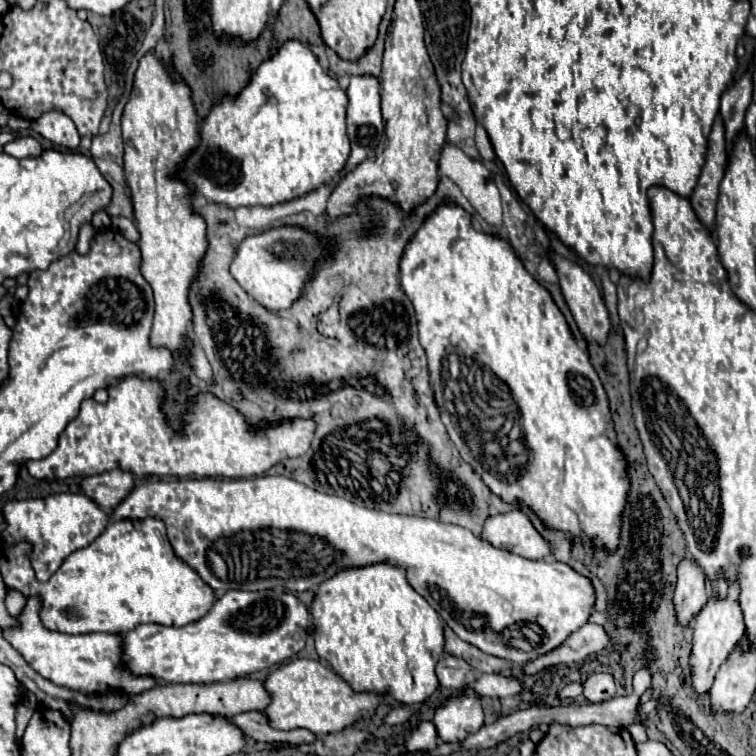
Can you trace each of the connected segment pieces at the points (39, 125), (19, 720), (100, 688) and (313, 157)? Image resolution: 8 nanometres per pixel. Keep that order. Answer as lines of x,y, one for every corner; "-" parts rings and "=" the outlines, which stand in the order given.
50,110
38,120
34,120
32,130
48,138
52,144
66,148
66,150
76,150
80,144
80,134
74,122
60,110
=
24,704
18,706
18,710
16,710
16,724
18,724
16,738
18,738
18,740
24,736
24,730
26,730
26,724
28,724
28,720
30,720
32,712
34,712
34,708
30,708
30,706
24,706
=
30,596
28,598
28,606
24,608
24,612
18,616
20,626
12,628
12,630
4,630
4,638
16,648
20,650
20,654
24,656
24,660
44,678
48,678
52,684
56,686
64,686
82,694
106,694
106,692
122,692
122,694
140,694
144,690
150,690
158,684
158,680
154,676
148,674
134,674
128,670
128,666
122,662
122,646
124,646
124,636
122,634
84,634
84,636
70,636
64,632
56,632
56,630
48,630
42,626
40,622
40,612
42,608
42,598
40,596
=
286,40
284,44
280,44
280,48
276,50
276,54
272,54
268,60
264,60
256,70
252,70
250,74
250,80
248,84
240,90
240,94
236,96
222,96
218,104
214,104
210,108
210,112
204,116
202,124
200,124
200,138
198,138
198,144
196,148
186,156
186,160
180,164
178,172
172,176
174,180
180,180
184,182
188,188
192,188
194,196
204,196
208,202
216,202
216,204
222,204
222,206
228,206
228,208
238,208
238,206
274,206
274,204
282,204
282,202
288,202
288,200
294,200
302,194
308,194
324,184
328,184
342,168
344,168
344,162
348,160
348,154
350,154
350,142
348,142
348,136
346,136
346,104
348,104
348,96
346,92
340,88
338,84
338,78
328,74
318,58
314,56
314,52
302,44
300,40

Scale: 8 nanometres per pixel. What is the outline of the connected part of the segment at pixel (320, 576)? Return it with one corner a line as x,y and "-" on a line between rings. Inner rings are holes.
254,476
240,480
216,478
184,478
184,480
150,480
138,484
130,496
112,512
114,520
154,516
166,524
168,538
176,556
192,566
202,580
216,592
228,590
266,590
284,588
290,592
312,590
320,582
332,578
338,570
350,566
368,566
392,560
408,570
410,584
428,600
440,618
466,642
486,654
526,664
542,654
552,652
566,638
582,628
596,604
596,590
590,578
578,574
572,566
556,560
526,560
508,550
494,548
462,526
444,524
430,518
386,514
356,506
344,498
320,494
302,482
286,476
-
534,626
540,630
534,634
-
522,638
532,650
522,652
510,640

